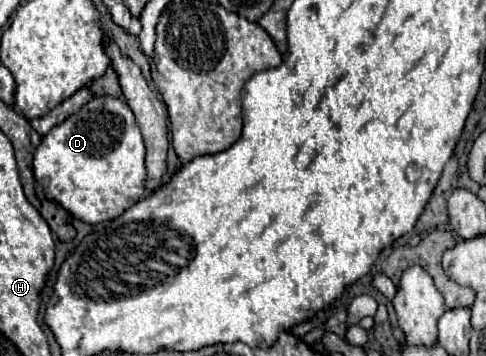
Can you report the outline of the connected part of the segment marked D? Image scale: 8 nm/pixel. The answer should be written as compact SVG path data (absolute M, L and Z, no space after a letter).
M111 95L93 97L77 113L73 113L61 125L53 127L41 139L41 147L37 147L33 155L33 173L37 193L43 193L45 197L63 205L75 219L95 225L123 215L129 207L133 207L133 203L145 197L145 141L131 107Z

